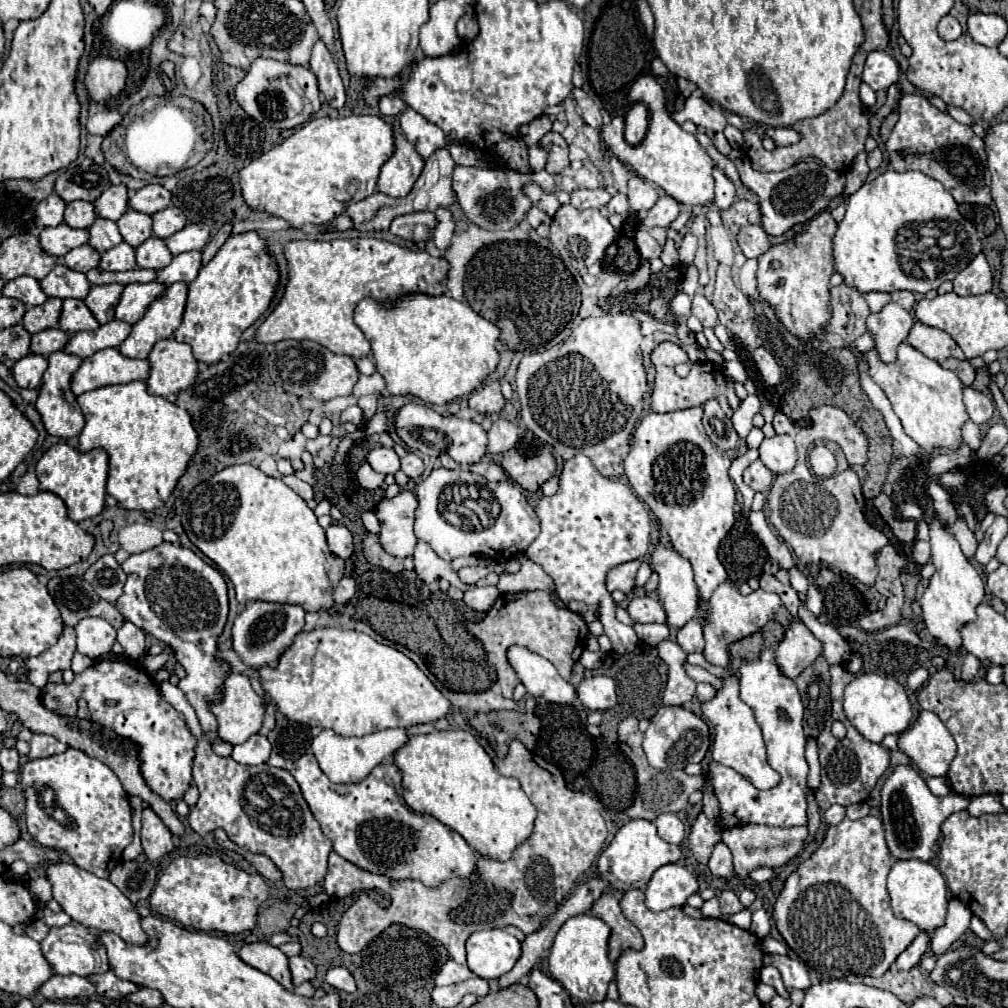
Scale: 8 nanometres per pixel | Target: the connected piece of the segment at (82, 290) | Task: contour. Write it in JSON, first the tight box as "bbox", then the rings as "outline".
{"bbox":[40,264,90,298],"outline":[[[56,264],[46,278],[40,280],[40,286],[46,296],[54,298],[84,298],[90,290],[90,284],[82,272],[74,272],[64,264]]]}

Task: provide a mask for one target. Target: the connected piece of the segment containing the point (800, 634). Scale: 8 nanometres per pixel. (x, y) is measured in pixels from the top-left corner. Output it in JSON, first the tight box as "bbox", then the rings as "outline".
{"bbox":[776,618,822,680],"outline":[[[794,618],[776,648],[776,664],[780,664],[780,670],[788,678],[796,680],[820,654],[822,642],[806,628],[802,620]]]}

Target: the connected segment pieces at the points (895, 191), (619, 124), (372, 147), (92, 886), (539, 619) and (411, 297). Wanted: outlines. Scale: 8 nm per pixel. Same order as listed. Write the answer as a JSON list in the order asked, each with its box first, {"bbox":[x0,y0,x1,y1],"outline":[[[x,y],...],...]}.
[{"bbox":[832,170,982,294],"outline":[[[888,170],[884,174],[880,174],[876,180],[864,184],[858,192],[854,192],[850,198],[848,198],[848,204],[846,204],[846,218],[838,224],[838,230],[834,234],[834,246],[832,246],[832,256],[834,256],[834,270],[838,274],[842,274],[844,278],[844,284],[848,288],[854,288],[862,294],[866,292],[896,292],[896,290],[910,290],[910,292],[920,292],[920,294],[926,294],[928,290],[938,290],[940,284],[948,282],[948,280],[954,280],[956,274],[960,274],[982,250],[982,244],[978,240],[978,234],[976,234],[976,228],[958,212],[958,204],[954,202],[952,194],[936,180],[924,176],[922,172],[894,172],[894,170]]]},{"bbox":[600,76,714,206],"outline":[[[640,76],[632,84],[632,88],[624,98],[624,104],[632,106],[636,102],[644,102],[646,106],[650,106],[650,124],[648,124],[646,138],[638,146],[628,146],[624,140],[624,116],[618,112],[616,116],[612,116],[608,124],[602,124],[600,138],[604,144],[604,154],[632,166],[634,172],[638,172],[644,180],[656,184],[660,190],[676,198],[680,204],[702,206],[708,200],[712,200],[714,198],[712,158],[700,146],[694,134],[684,132],[682,126],[672,120],[672,116],[666,110],[666,98],[664,98],[662,86],[656,82],[654,76]]]},{"bbox":[238,116,394,228],"outline":[[[348,116],[348,118],[314,118],[296,130],[282,144],[274,146],[260,158],[252,160],[238,172],[242,198],[250,210],[262,210],[270,216],[282,218],[290,228],[306,224],[326,224],[340,216],[354,198],[366,198],[376,192],[380,166],[388,160],[394,148],[392,128],[380,116]]]},{"bbox":[44,862,144,944],"outline":[[[50,862],[44,874],[52,884],[54,900],[74,922],[90,930],[112,930],[132,944],[144,944],[144,932],[140,928],[140,916],[136,914],[136,906],[110,880],[98,878],[96,874],[72,862]]]},{"bbox":[466,590,590,698],"outline":[[[540,590],[514,594],[512,598],[500,596],[496,600],[496,604],[488,610],[484,620],[466,622],[466,630],[484,646],[488,660],[494,664],[494,668],[498,672],[498,684],[502,688],[504,698],[512,698],[514,688],[520,684],[520,678],[516,676],[514,668],[510,666],[510,662],[506,658],[506,650],[510,646],[524,646],[524,648],[544,656],[558,668],[562,678],[570,680],[572,666],[578,662],[580,654],[586,648],[588,636],[590,636],[588,626],[580,614],[576,614],[568,608],[556,608],[554,602],[550,600],[550,596]]]},{"bbox":[354,294,498,404],"outline":[[[404,294],[384,302],[364,298],[354,310],[354,322],[370,342],[376,370],[390,394],[414,394],[428,404],[448,404],[476,390],[498,364],[496,324],[446,294]]]}]

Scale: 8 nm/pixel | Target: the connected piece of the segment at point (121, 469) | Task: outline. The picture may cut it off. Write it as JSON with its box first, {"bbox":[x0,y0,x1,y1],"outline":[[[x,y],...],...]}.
{"bbox":[78,380,198,512],"outline":[[[140,380],[86,392],[78,396],[78,406],[86,420],[78,438],[78,452],[102,448],[110,456],[106,492],[126,510],[150,512],[160,508],[198,446],[188,412],[162,396],[148,394],[146,384]]]}

